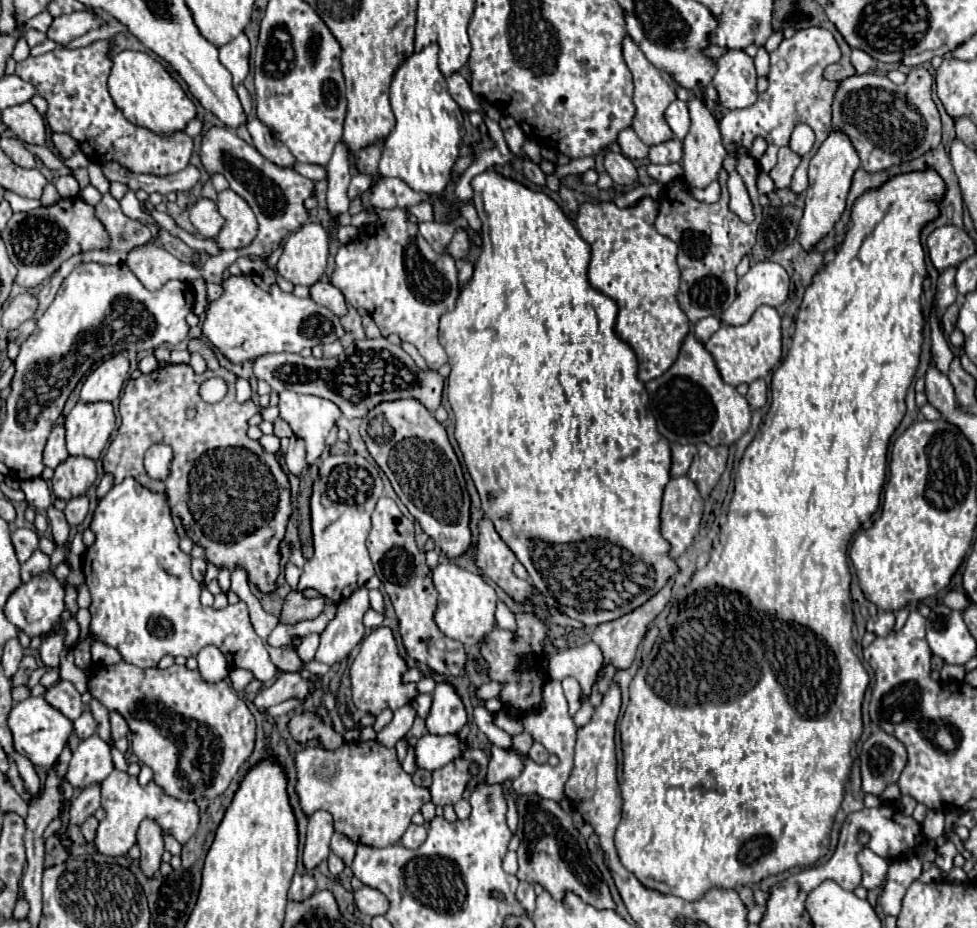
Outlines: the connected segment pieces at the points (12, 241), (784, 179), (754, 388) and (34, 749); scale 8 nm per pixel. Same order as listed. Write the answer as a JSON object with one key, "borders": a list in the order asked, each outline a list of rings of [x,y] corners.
{"borders":[[[[72,197],[62,199],[52,207],[38,207],[30,213],[14,213],[2,233],[2,241],[6,243],[8,255],[18,269],[14,281],[24,289],[32,289],[52,277],[72,255],[106,249],[110,245],[110,235],[106,235],[106,227],[102,227],[100,219],[94,215],[94,207],[78,197]]],[[[780,147],[780,151],[778,151],[778,163],[768,173],[778,189],[786,189],[790,185],[792,173],[796,171],[798,163],[800,163],[800,157],[790,147]]],[[[758,379],[754,383],[750,383],[750,389],[748,389],[748,395],[746,395],[746,401],[752,409],[760,409],[766,405],[766,397],[768,397],[768,391],[766,391],[766,383],[764,379]]],[[[28,697],[22,703],[14,705],[8,715],[8,727],[12,731],[16,753],[22,753],[28,761],[32,761],[32,765],[46,769],[60,757],[72,733],[72,721],[66,719],[58,709],[48,705],[44,697]]]]}

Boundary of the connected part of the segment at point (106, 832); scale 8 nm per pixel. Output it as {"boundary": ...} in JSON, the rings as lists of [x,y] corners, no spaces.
{"boundary":[[[114,769],[108,775],[108,779],[100,785],[100,791],[102,791],[102,807],[106,807],[104,809],[106,819],[100,821],[100,825],[98,825],[94,847],[104,855],[112,855],[112,857],[126,855],[128,849],[132,845],[136,845],[136,831],[138,831],[138,825],[142,823],[142,819],[156,821],[160,825],[162,833],[168,831],[180,845],[186,845],[188,839],[198,829],[198,821],[200,821],[198,805],[194,801],[180,801],[180,799],[166,795],[162,791],[162,787],[158,787],[154,781],[150,781],[148,785],[142,787],[136,777],[128,775],[126,771]]]}

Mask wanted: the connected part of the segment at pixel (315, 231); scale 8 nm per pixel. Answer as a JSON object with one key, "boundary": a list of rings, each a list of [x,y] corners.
{"boundary":[[[306,223],[294,231],[276,263],[276,273],[294,285],[314,285],[326,271],[328,231],[320,223]]]}

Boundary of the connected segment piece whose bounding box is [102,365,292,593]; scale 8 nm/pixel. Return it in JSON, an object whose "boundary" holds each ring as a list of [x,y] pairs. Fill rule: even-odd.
{"boundary":[[[166,365],[140,379],[130,379],[120,397],[122,425],[102,465],[104,473],[114,477],[114,483],[132,477],[142,487],[166,495],[173,516],[180,517],[186,535],[204,547],[208,563],[230,571],[242,567],[258,591],[274,593],[280,575],[280,543],[292,515],[290,483],[276,455],[266,453],[260,441],[252,441],[246,435],[248,419],[260,409],[252,401],[236,401],[236,379],[228,369],[208,369],[196,375],[190,365]],[[216,375],[228,381],[228,393],[220,403],[210,405],[202,401],[198,389],[202,381]],[[156,443],[170,445],[174,451],[170,477],[164,481],[148,477],[142,463],[146,449]],[[246,529],[252,533],[246,533]]]}

